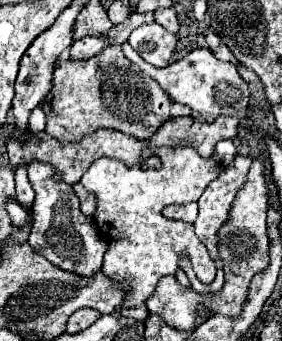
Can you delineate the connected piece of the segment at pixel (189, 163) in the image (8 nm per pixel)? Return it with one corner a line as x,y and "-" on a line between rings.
157,148
145,152
155,152
161,158
163,164
159,170
141,170
139,166
127,168
123,162
113,158
99,158
81,178
85,190
97,198
93,218
109,240
109,248
103,258
103,274
123,286
123,308
145,304
153,296
159,278
179,270
183,254
189,256
189,262
201,282
209,284
215,278
215,264
209,258
205,244
195,236
193,224
165,218
163,208
199,200
207,182
221,172
219,162
215,158
201,158
193,148

